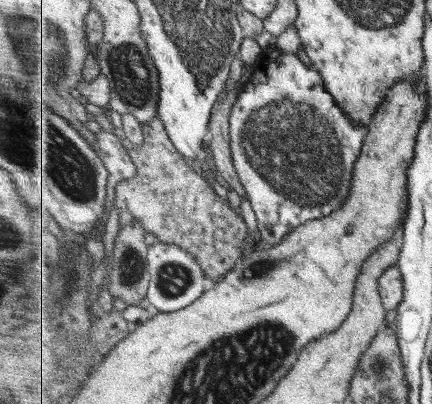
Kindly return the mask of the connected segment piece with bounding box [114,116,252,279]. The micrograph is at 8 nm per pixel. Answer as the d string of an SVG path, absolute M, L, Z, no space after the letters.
M159 116L142 127L143 144L128 144L138 174L117 184L114 204L119 210L120 228L139 219L158 242L182 247L193 254L205 268L206 276L223 278L252 248L239 248L247 236L247 224L228 202L221 200L199 168L179 152Z

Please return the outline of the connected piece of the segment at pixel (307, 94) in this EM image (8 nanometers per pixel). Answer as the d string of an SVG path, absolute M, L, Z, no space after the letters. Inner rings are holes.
M268 48L263 50L252 64L250 77L241 88L238 101L232 108L230 135L233 163L235 163L235 169L237 169L243 185L245 185L245 191L247 191L250 204L256 215L258 244L263 244L267 247L281 244L290 232L305 224L306 221L314 221L315 219L329 216L331 213L337 211L337 209L340 209L341 205L346 204L347 197L349 197L349 193L351 192L351 185L353 184L354 168L362 153L366 140L365 126L361 126L359 122L355 122L339 106L338 100L327 90L326 83L318 69L313 64L307 66L297 54L289 54L289 52L281 50L281 48Z

